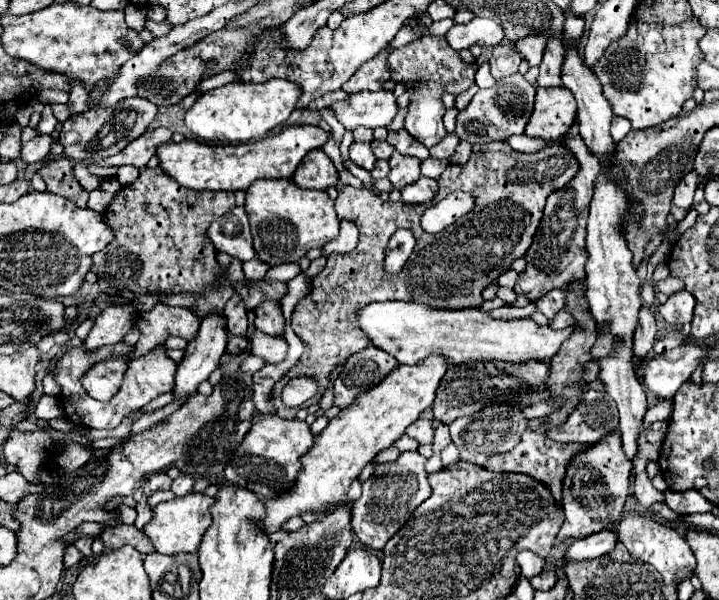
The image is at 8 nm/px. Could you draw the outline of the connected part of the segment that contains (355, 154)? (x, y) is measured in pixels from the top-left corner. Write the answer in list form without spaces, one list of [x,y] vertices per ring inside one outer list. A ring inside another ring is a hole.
[[[352,142],[352,146],[350,146],[350,160],[356,166],[360,166],[360,168],[364,168],[364,170],[370,172],[374,168],[376,156],[372,154],[370,144],[366,144],[366,142]]]

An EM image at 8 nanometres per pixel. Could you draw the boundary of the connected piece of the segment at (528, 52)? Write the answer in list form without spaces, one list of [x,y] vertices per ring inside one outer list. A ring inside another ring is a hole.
[[[526,36],[526,38],[516,42],[516,50],[528,60],[530,66],[540,66],[544,48],[546,48],[544,36]]]

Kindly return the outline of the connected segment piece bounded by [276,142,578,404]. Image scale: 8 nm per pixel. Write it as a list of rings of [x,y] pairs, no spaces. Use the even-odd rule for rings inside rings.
[[[506,142],[476,144],[472,146],[472,156],[466,164],[448,164],[438,178],[438,194],[466,190],[476,198],[476,208],[464,218],[464,224],[456,226],[454,232],[442,232],[436,236],[426,234],[418,222],[418,216],[422,216],[434,200],[426,204],[404,204],[400,200],[388,202],[368,188],[340,188],[336,214],[340,220],[352,220],[356,224],[360,230],[360,242],[348,254],[330,254],[326,268],[312,278],[310,294],[296,304],[292,328],[306,344],[306,350],[300,364],[292,368],[276,388],[284,388],[286,380],[294,376],[314,376],[318,380],[318,392],[310,404],[318,402],[328,386],[328,374],[352,354],[368,346],[368,338],[362,336],[354,312],[370,302],[426,302],[452,310],[478,306],[482,302],[482,290],[496,282],[516,258],[524,256],[540,224],[546,198],[568,184],[576,172],[576,158],[560,144],[532,154],[514,152]],[[396,228],[410,228],[416,236],[416,248],[404,270],[392,276],[382,270],[382,258],[390,234],[396,232]]]

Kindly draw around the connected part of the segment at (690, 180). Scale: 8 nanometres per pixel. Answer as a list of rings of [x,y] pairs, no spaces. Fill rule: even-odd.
[[[692,170],[688,172],[680,184],[676,186],[676,194],[674,194],[674,204],[688,210],[692,206],[692,200],[694,200],[694,192],[696,192],[696,186],[698,186],[698,174]]]

